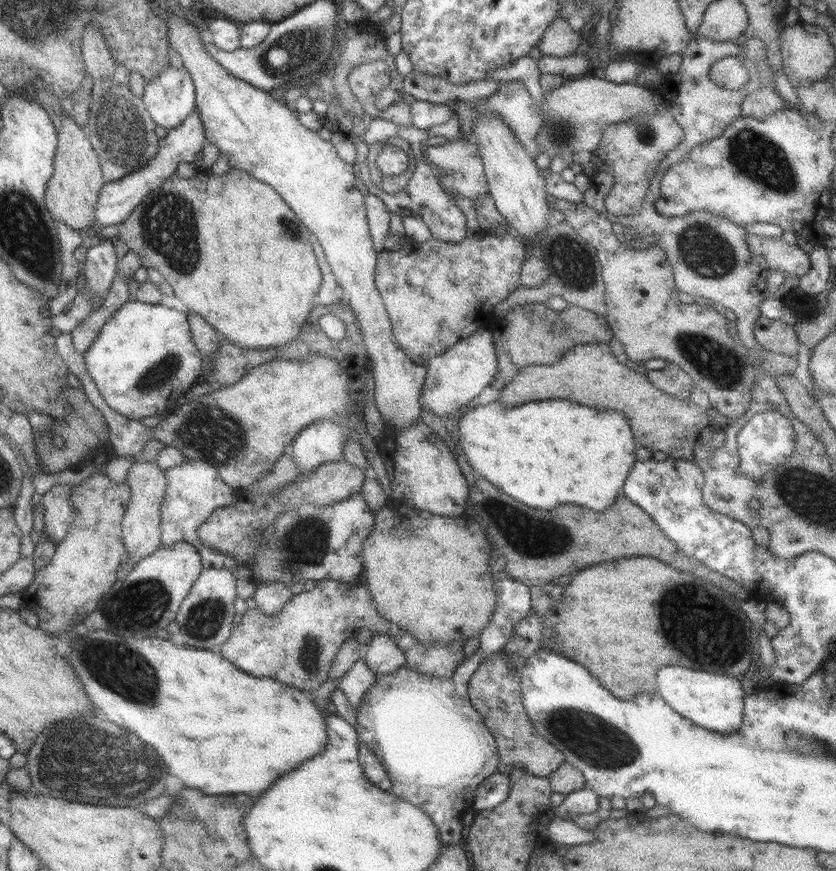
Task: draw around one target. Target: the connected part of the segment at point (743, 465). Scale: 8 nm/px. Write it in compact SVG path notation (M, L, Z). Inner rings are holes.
M775 411L758 412L739 429L736 445L739 462L736 471L743 476L752 478L755 482L760 482L760 478L765 474L787 463L795 451L792 424Z

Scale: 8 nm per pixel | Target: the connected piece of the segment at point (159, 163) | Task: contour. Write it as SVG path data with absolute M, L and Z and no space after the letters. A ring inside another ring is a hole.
M194 110L179 126L170 129L165 138L158 140L157 152L152 159L123 178L104 183L98 194L94 216L95 228L116 226L123 222L133 212L134 207L141 204L142 198L145 198L149 191L157 188L175 172L179 162L195 162L195 154L201 151L205 141L203 125Z

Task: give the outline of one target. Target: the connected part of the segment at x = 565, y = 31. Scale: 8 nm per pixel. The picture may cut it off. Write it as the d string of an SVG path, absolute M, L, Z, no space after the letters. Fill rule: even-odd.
M558 16L547 26L536 44L541 54L556 57L572 55L579 46L579 32L573 31L566 19Z

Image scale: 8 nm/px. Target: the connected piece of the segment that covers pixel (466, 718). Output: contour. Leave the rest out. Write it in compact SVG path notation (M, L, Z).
M505 571L493 572L493 584L497 602L492 612L489 624L478 634L479 646L477 650L465 657L451 676L436 677L410 669L403 664L393 672L376 675L373 684L363 694L356 706L355 726L358 744L364 744L383 765L392 785L389 792L398 798L419 808L431 819L443 845L456 844L461 838L459 818L463 812L471 808L471 801L475 796L475 789L490 774L496 772L499 766L499 753L492 732L485 726L480 714L471 706L468 697L468 680L475 672L482 658L500 650L511 636L515 622L533 612L529 587L513 577L507 576Z

